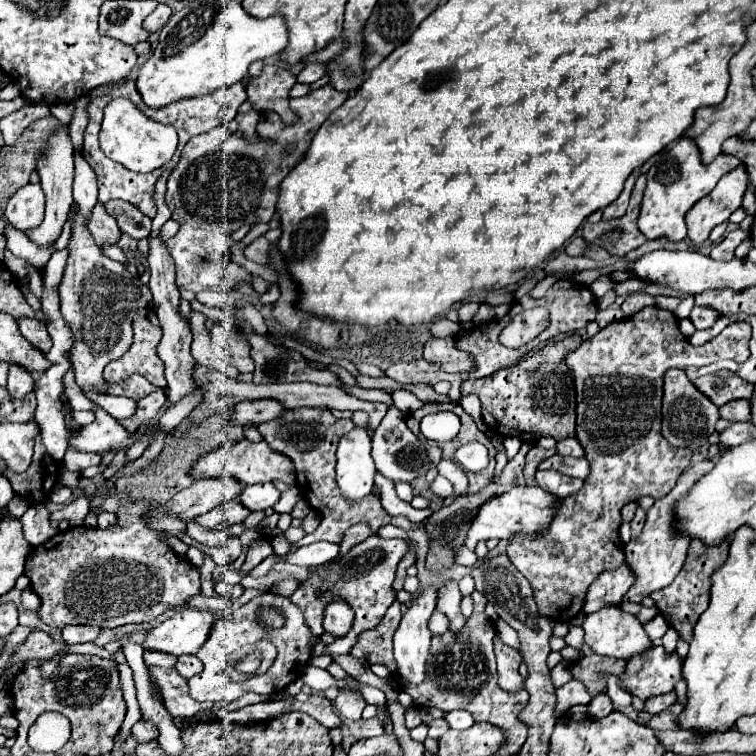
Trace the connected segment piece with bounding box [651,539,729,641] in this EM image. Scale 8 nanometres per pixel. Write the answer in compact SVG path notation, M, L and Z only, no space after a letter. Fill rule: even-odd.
M693 539L689 545L687 561L685 561L683 569L679 571L679 575L673 579L673 583L667 585L665 589L651 593L651 599L655 601L657 609L667 617L667 623L673 629L677 629L679 637L683 637L685 641L693 639L695 623L699 621L699 615L707 609L707 603L709 603L709 577L725 561L727 551L729 551L729 541L707 547L701 539Z

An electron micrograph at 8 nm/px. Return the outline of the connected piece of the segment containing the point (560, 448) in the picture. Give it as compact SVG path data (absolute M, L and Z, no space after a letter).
M573 437L573 439L563 439L557 443L557 453L559 455L569 455L569 457L583 457L585 451L581 447L581 443Z

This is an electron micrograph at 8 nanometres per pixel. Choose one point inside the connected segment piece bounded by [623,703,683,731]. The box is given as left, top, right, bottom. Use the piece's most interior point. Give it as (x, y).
(669, 719)

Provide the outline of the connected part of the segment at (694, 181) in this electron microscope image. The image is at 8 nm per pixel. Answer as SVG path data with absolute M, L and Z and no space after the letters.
M681 137L677 143L673 143L667 153L661 151L655 155L655 161L651 169L647 171L647 189L641 203L641 215L639 215L639 229L645 231L647 239L657 239L661 235L669 237L669 241L679 241L687 237L685 227L685 215L687 211L705 195L713 191L717 181L739 165L739 159L735 155L721 153L715 157L713 163L705 165L699 157L699 147L691 137Z

